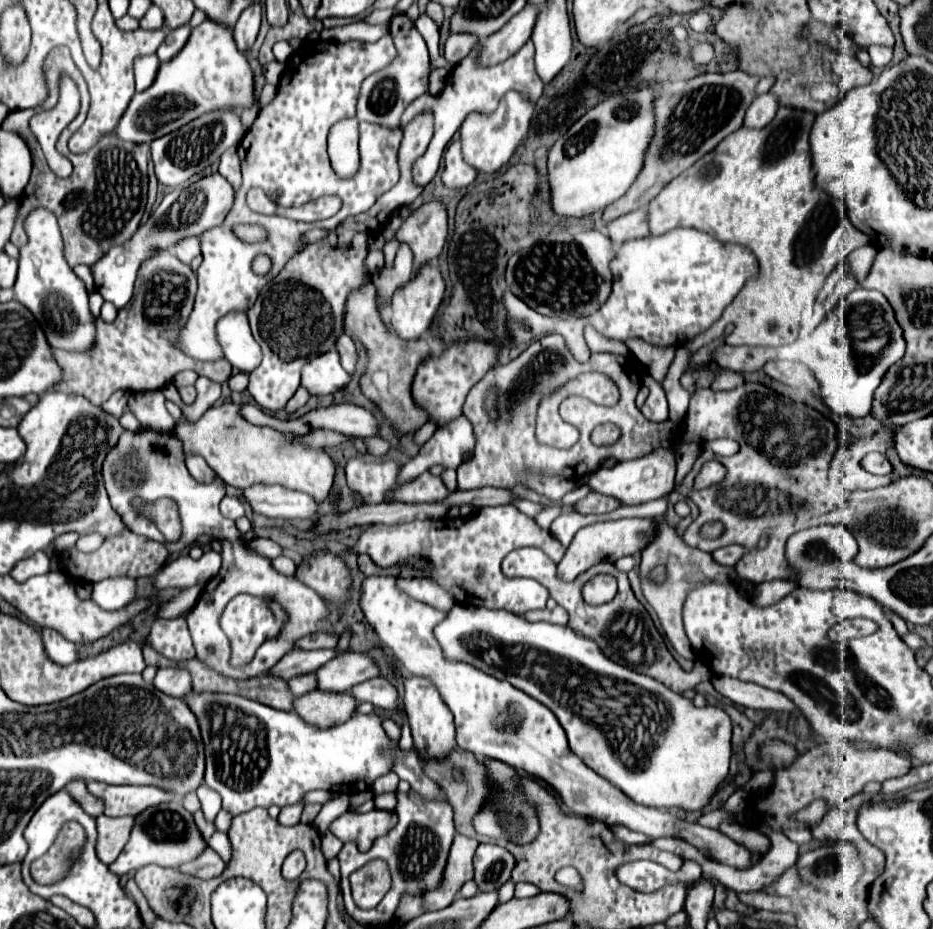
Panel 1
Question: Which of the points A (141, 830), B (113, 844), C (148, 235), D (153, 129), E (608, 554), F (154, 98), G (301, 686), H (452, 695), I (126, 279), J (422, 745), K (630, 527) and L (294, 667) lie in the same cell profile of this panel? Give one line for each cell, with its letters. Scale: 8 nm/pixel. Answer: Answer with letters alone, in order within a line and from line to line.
A
B
C I
D F
E K
G
H
J
L

